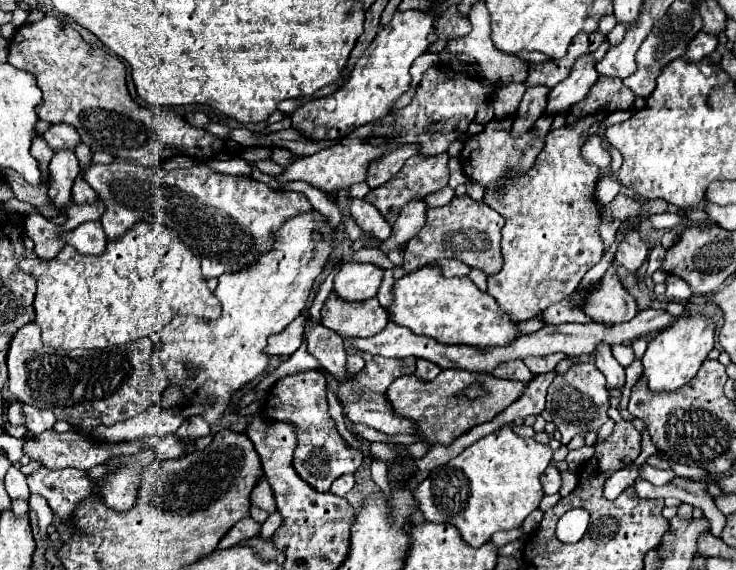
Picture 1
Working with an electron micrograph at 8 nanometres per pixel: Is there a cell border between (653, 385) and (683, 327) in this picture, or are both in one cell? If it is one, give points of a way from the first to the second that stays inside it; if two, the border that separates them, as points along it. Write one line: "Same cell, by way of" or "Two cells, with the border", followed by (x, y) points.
Same cell, by way of (667, 356)

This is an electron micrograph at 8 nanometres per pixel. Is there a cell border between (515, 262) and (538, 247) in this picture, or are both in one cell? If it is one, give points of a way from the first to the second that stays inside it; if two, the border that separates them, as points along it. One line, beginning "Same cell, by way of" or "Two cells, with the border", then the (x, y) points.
Same cell, by way of (531, 261)

